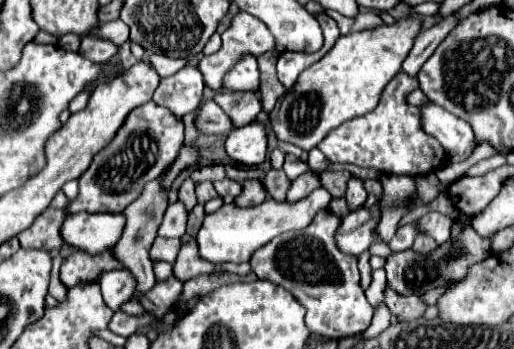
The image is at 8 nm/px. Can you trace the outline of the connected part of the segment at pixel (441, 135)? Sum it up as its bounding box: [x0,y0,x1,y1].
[420,104,474,162]

